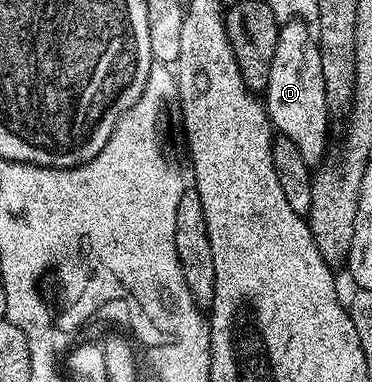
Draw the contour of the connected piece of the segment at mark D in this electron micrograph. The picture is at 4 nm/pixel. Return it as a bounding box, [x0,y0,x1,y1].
[264,18,326,166]

